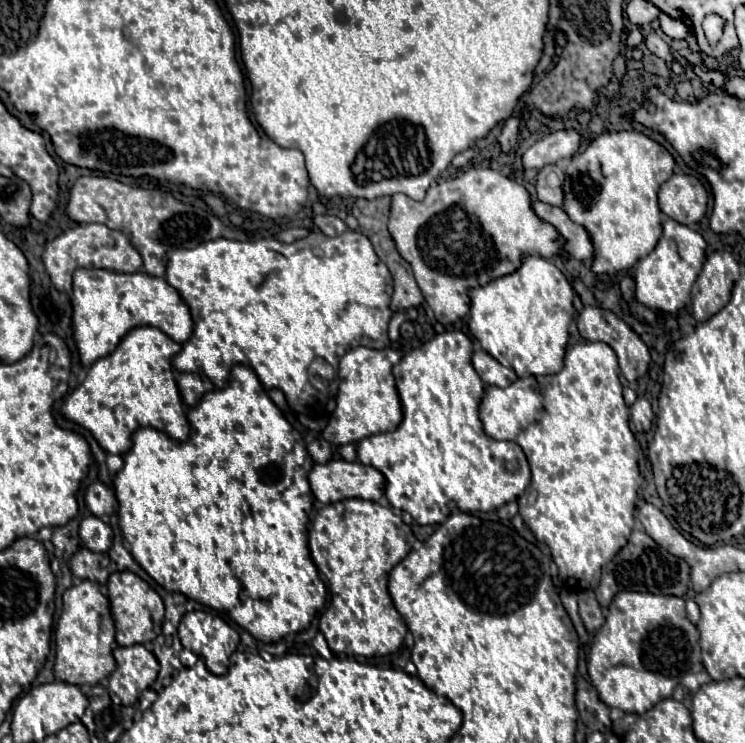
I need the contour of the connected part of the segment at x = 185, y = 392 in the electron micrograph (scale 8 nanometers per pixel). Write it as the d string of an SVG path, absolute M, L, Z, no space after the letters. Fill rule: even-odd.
M179 373L177 375L177 385L183 397L183 403L187 407L195 405L207 391L211 391L211 381L207 381L207 377L203 377L201 373Z

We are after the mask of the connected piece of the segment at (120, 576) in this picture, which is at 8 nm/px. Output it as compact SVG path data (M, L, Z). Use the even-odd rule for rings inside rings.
M121 571L113 573L107 581L109 589L109 603L111 603L111 615L115 621L115 639L119 645L135 645L135 643L147 643L153 641L159 633L161 621L163 621L163 601L161 597L135 573Z

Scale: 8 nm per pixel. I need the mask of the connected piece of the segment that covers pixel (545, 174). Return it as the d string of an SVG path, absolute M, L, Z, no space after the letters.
M543 167L537 175L537 197L549 205L561 205L563 203L563 175L555 175L551 167Z

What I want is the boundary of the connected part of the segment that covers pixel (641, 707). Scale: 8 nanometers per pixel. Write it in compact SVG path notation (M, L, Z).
M619 591L609 605L603 627L593 637L593 645L589 649L589 661L587 661L589 679L599 691L599 699L605 705L617 707L625 713L645 713L657 701L671 697L673 689L689 673L691 655L693 655L693 647L697 645L697 639L699 639L699 631L693 623L689 623L685 613L685 601L681 597Z

